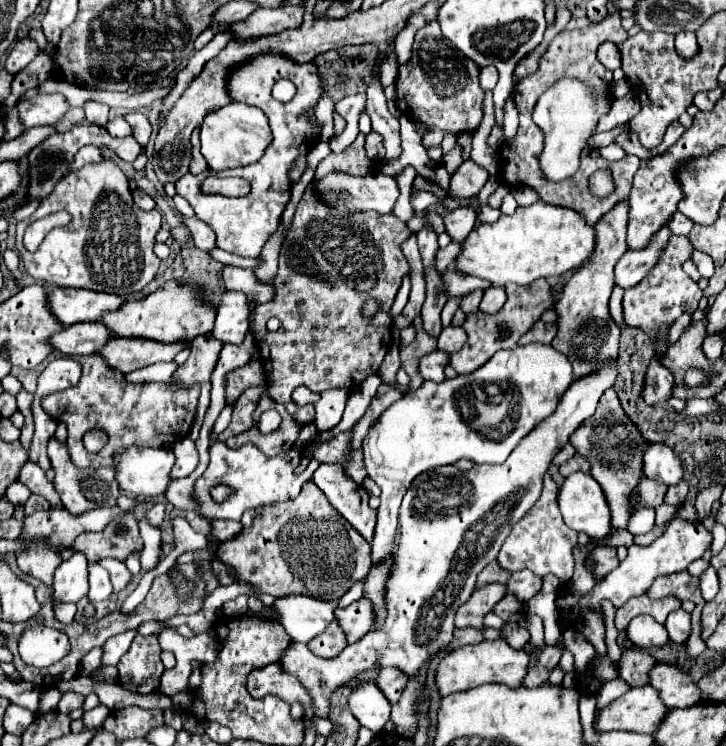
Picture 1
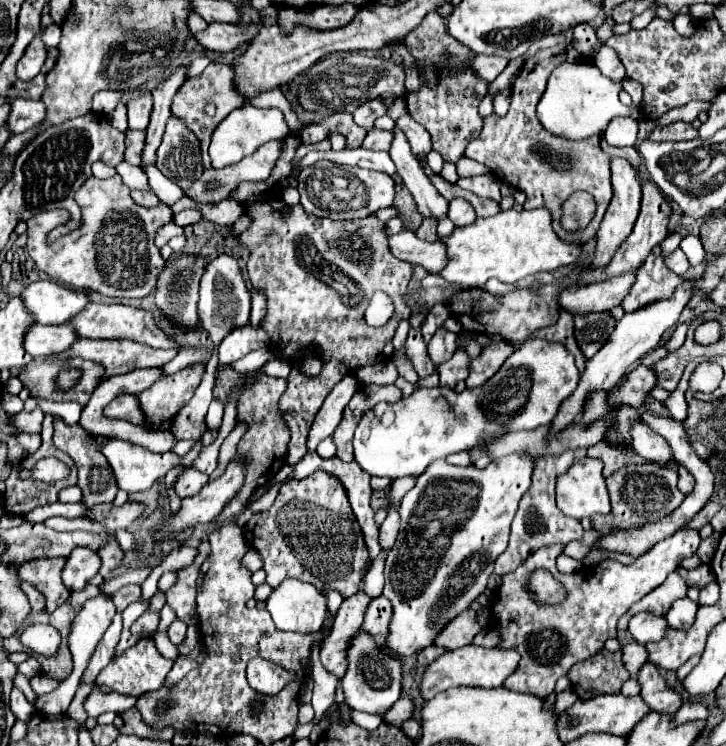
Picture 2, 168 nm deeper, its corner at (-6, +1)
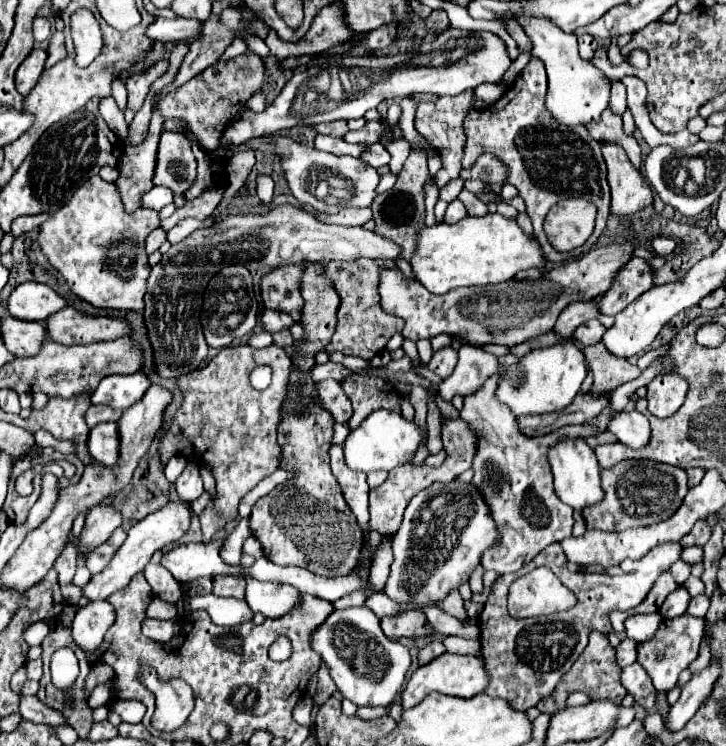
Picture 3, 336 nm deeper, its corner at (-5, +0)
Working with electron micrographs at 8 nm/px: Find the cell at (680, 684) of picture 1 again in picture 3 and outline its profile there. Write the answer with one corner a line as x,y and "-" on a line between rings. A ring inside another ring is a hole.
635,662
635,664
621,670
621,684
635,698
635,702
639,706
643,706
645,710
655,706
657,690
653,688
653,682
651,682
649,674
645,672
645,668
641,668
639,662

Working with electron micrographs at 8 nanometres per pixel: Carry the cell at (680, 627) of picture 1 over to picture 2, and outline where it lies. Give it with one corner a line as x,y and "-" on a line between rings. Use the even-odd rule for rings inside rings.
688,597
686,599
678,599
668,615
666,615
666,621
668,621
668,627
672,629
686,629
694,623
696,619
696,611
698,611
698,605
694,601
690,601

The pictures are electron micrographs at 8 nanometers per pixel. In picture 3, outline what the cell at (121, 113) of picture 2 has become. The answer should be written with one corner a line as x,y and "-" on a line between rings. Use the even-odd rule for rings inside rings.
121,78
113,82
113,98
119,104
119,108
125,110
125,106
127,106
127,90
125,90
125,84
123,84

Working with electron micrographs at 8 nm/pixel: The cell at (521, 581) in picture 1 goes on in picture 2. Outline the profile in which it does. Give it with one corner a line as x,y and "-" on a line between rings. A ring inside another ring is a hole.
680,529
640,555
632,565
622,565
620,561
608,559
598,565
582,567
572,575
558,573
556,557
562,553
562,547
550,545
536,551
516,571
506,573
490,607
490,627
502,635
500,647
516,649
522,659
516,673
506,679
504,687
548,697
554,691
558,677
568,673
574,663
596,655
604,647
606,639
616,639
616,623
630,609
630,605
664,583
664,579
678,569
682,559
696,555
700,543
702,537
696,529
-
536,569
550,571
556,581
562,583
566,589
564,603
542,605
534,599
528,589
528,581

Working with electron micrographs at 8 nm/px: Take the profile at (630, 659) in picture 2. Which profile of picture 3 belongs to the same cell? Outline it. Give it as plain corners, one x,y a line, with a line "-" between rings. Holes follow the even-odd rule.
625,638
615,650
617,650
617,666
619,668
633,664
637,658
637,642
631,638

